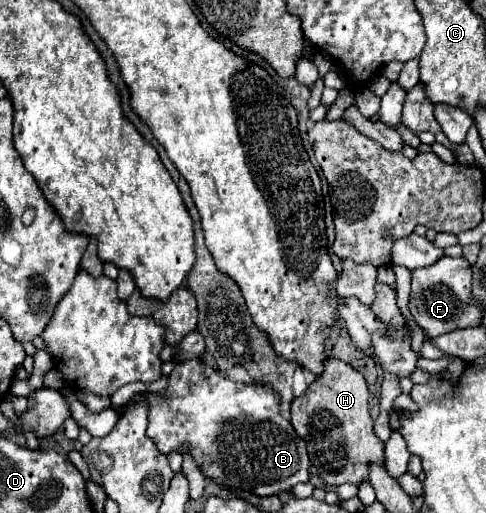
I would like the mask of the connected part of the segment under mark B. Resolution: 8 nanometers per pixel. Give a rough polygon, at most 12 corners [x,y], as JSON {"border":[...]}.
{"border":[[198,358],[146,394],[148,438],[222,488],[308,482],[270,386]]}

